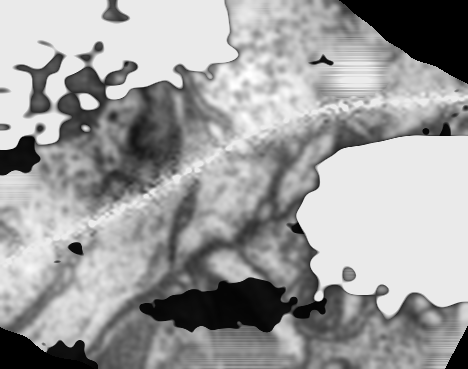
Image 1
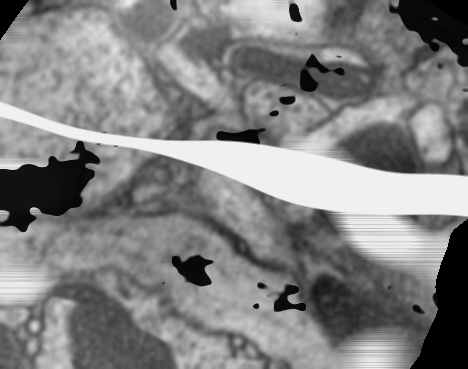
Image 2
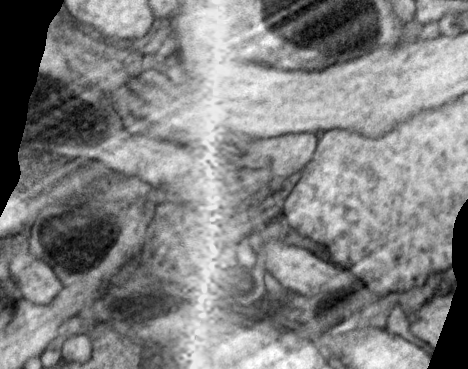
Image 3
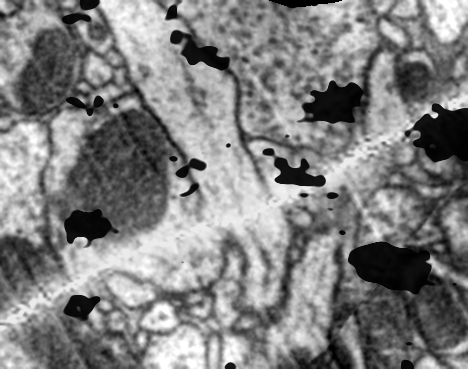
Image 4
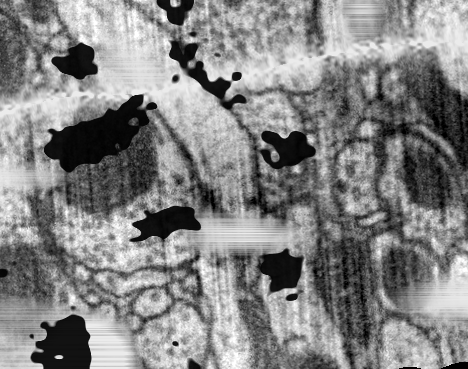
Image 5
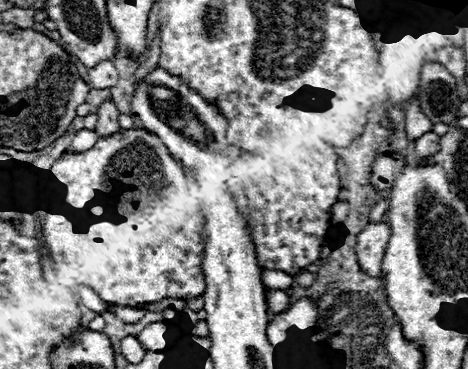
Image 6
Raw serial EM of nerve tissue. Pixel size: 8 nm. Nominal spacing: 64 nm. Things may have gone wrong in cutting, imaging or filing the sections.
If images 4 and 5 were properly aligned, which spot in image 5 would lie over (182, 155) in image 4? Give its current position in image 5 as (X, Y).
(167, 121)

